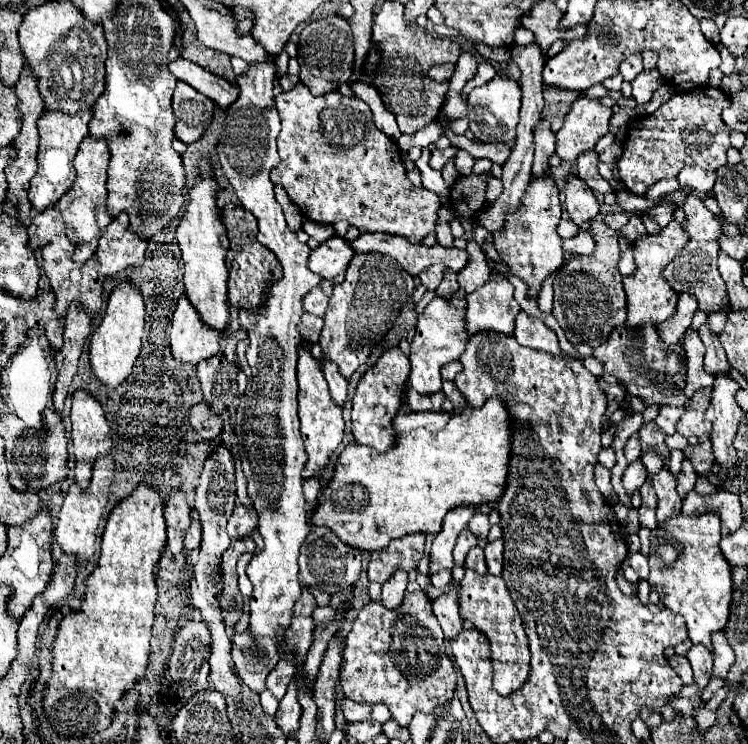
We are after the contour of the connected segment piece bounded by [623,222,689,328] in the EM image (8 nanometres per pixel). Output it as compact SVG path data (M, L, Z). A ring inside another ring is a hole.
M671 222L659 234L645 234L633 244L637 272L635 272L635 276L623 278L623 286L625 286L625 294L627 294L627 326L633 328L647 320L653 320L659 324L675 314L679 294L665 280L663 270L675 258L675 254L685 248L687 242L689 242L689 234L683 230L683 226L679 222Z

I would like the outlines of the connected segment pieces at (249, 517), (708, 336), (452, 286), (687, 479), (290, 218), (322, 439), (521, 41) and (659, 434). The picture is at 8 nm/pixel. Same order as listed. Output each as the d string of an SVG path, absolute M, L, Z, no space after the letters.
M237 504L233 510L233 516L227 522L227 534L229 534L231 542L249 538L255 532L255 528L257 528L257 512L247 510L245 506Z
M703 324L699 328L699 336L705 342L705 372L707 374L727 374L729 372L729 362L725 356L725 350L721 348L719 336L709 328L709 324Z
M447 268L447 270L445 270L445 276L443 276L443 282L439 284L439 288L437 288L435 292L437 292L437 296L441 296L441 298L451 298L457 290L459 290L457 274Z
M683 460L683 468L681 468L679 476L677 476L677 492L679 492L681 498L685 498L693 490L695 480L697 480L695 468L689 464L689 460Z
M275 188L275 200L281 204L289 228L291 228L293 232L301 230L301 224L303 224L305 218L301 216L301 210L299 210L295 204L291 204L291 200L285 196L285 190L283 190L283 188Z
M299 350L299 366L297 366L297 380L299 380L299 418L301 418L301 436L305 440L305 450L309 454L307 466L303 470L303 480L307 478L321 478L331 454L343 440L343 414L341 408L331 400L327 382L321 372L321 364L311 356L307 350Z
M523 26L517 27L514 34L514 42L516 44L525 46L526 42L527 46L533 43L534 41L535 41L535 36L530 30L524 28Z
M649 422L645 426L641 426L639 430L639 436L641 436L641 448L657 448L657 452L661 452L661 456L669 456L669 450L663 442L665 434L663 430L655 424L655 422Z

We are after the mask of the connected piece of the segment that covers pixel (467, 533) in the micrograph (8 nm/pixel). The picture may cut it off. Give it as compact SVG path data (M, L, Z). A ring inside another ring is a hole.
M465 528L465 530L461 532L457 544L455 544L455 550L453 550L453 554L455 554L455 564L465 566L467 552L469 552L473 546L477 546L477 538L473 536L473 532L471 532L469 528Z

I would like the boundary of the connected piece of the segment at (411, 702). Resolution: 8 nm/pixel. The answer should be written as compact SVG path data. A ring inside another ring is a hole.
M409 592L397 610L383 608L381 602L369 602L359 612L353 622L351 632L347 634L345 654L343 654L343 670L341 670L341 690L347 700L353 702L383 702L393 712L393 718L401 726L409 726L409 720L415 712L431 714L437 706L447 706L453 698L457 686L455 666L445 654L445 640L441 636L441 626L437 618L433 618L431 600L425 592Z

